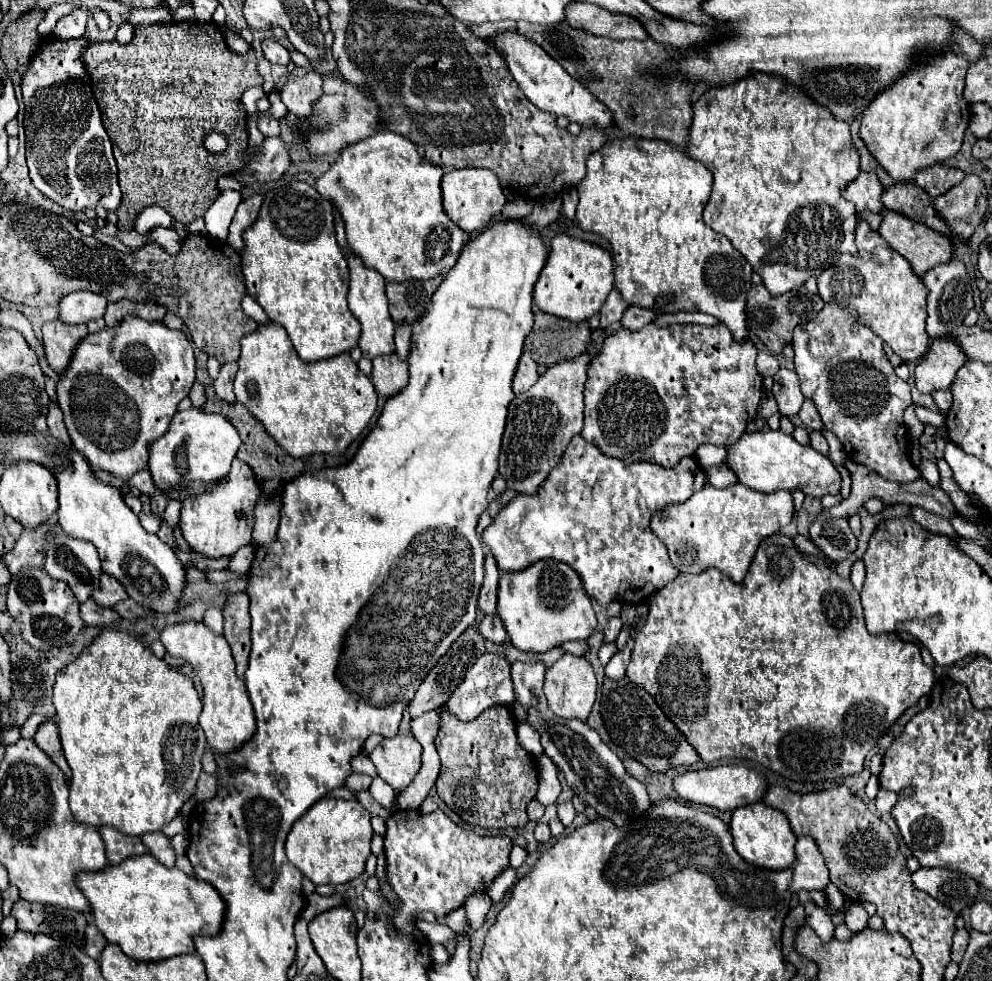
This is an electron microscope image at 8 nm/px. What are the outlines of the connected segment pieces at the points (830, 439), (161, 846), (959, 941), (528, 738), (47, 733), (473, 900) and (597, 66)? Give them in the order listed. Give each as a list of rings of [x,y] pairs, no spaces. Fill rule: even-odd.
[[[825,430],[825,440],[829,444],[829,458],[833,460],[833,464],[837,466],[843,466],[845,468],[845,460],[847,460],[847,454],[841,446],[841,442],[837,440],[837,436],[833,436],[829,430]]]
[[[147,832],[141,838],[147,844],[149,854],[153,854],[161,864],[165,864],[167,868],[173,868],[175,866],[177,856],[175,856],[173,844],[171,844],[171,840],[163,832]]]
[[[965,928],[955,932],[955,936],[953,936],[953,946],[951,946],[951,960],[953,960],[953,962],[961,962],[963,954],[965,954],[965,948],[967,948],[967,940],[969,940],[969,932],[967,932]]]
[[[519,724],[517,728],[517,742],[531,754],[531,756],[539,756],[543,752],[537,734],[533,732],[533,728],[529,728],[529,724]]]
[[[53,720],[49,722],[43,722],[35,734],[35,744],[65,772],[65,778],[69,780],[71,778],[71,772],[69,772],[69,764],[65,762],[65,756],[63,756],[63,750],[61,750],[61,742],[59,742],[59,730],[57,730],[57,724]]]
[[[475,892],[469,900],[465,900],[465,912],[467,912],[467,918],[469,918],[469,922],[471,922],[471,926],[473,926],[473,930],[471,930],[471,934],[483,924],[483,920],[485,920],[485,914],[487,914],[487,910],[491,908],[491,898],[485,894],[485,892]]]
[[[517,22],[517,34],[539,44],[551,58],[555,58],[575,80],[579,80],[591,94],[601,100],[613,114],[617,126],[637,138],[657,138],[671,144],[687,146],[687,128],[691,124],[691,104],[689,96],[693,92],[691,82],[679,78],[669,82],[659,82],[655,78],[641,76],[639,70],[655,70],[665,62],[677,62],[681,58],[679,50],[667,50],[655,46],[653,40],[611,40],[593,36],[583,30],[571,28],[567,22],[557,22],[551,26],[535,26]]]

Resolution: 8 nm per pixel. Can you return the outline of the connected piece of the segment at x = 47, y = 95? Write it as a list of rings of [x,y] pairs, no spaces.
[[[49,36],[53,42],[53,52],[47,52],[47,46],[41,46],[33,52],[29,70],[25,72],[21,80],[21,92],[23,92],[23,104],[25,104],[25,136],[27,136],[27,166],[29,176],[35,184],[35,188],[59,204],[65,210],[81,212],[85,208],[95,208],[97,204],[105,210],[117,210],[121,200],[121,190],[117,184],[117,164],[111,150],[109,134],[101,120],[101,110],[97,106],[97,100],[93,98],[91,90],[91,78],[85,68],[85,62],[81,60],[83,52],[89,48],[87,38],[77,40],[59,40],[55,36]]]

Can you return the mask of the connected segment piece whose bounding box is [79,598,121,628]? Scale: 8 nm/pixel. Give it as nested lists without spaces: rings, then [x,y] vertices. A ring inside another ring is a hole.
[[[89,598],[85,604],[81,604],[81,618],[85,620],[87,626],[97,626],[97,628],[105,628],[111,626],[115,622],[121,622],[121,616],[111,610],[111,608],[101,608],[93,602],[93,598]]]

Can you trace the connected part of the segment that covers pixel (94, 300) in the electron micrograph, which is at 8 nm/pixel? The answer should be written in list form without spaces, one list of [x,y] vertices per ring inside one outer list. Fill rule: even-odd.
[[[71,292],[59,304],[59,320],[63,324],[87,324],[105,316],[107,300],[93,292]]]

